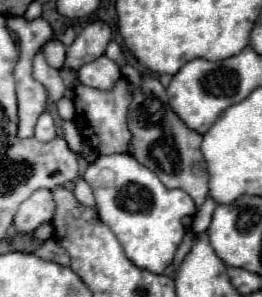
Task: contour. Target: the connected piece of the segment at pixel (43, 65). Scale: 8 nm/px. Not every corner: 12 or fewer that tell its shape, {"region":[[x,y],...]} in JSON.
{"region":[[40,51],[32,75],[56,103],[66,85],[60,71],[50,67]]}

